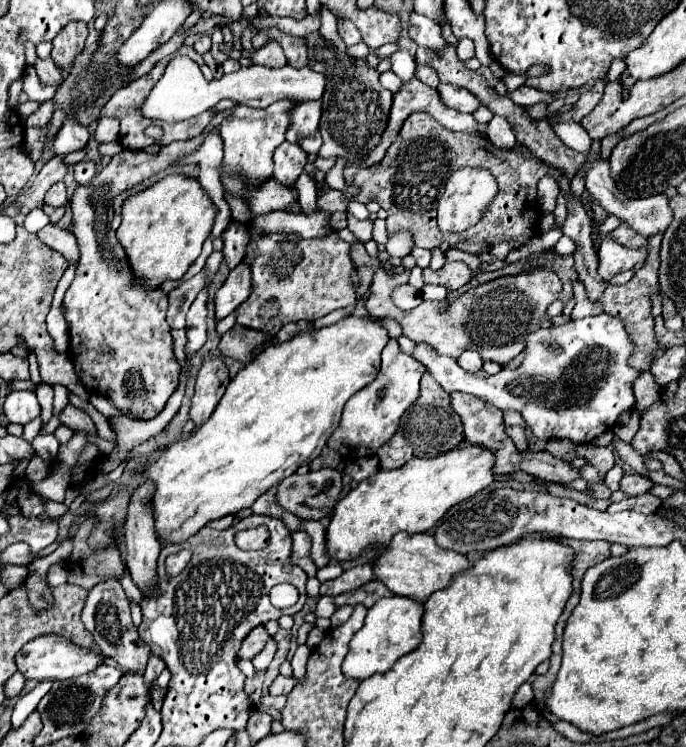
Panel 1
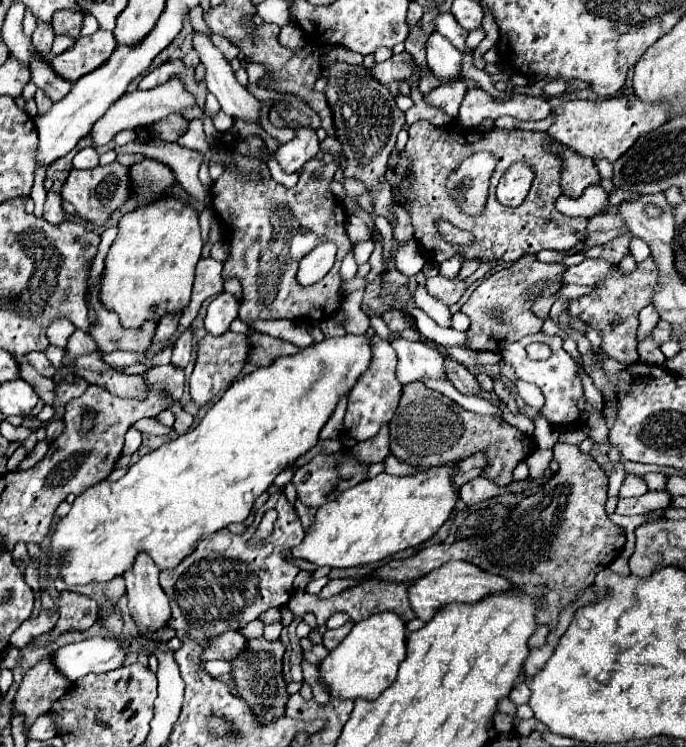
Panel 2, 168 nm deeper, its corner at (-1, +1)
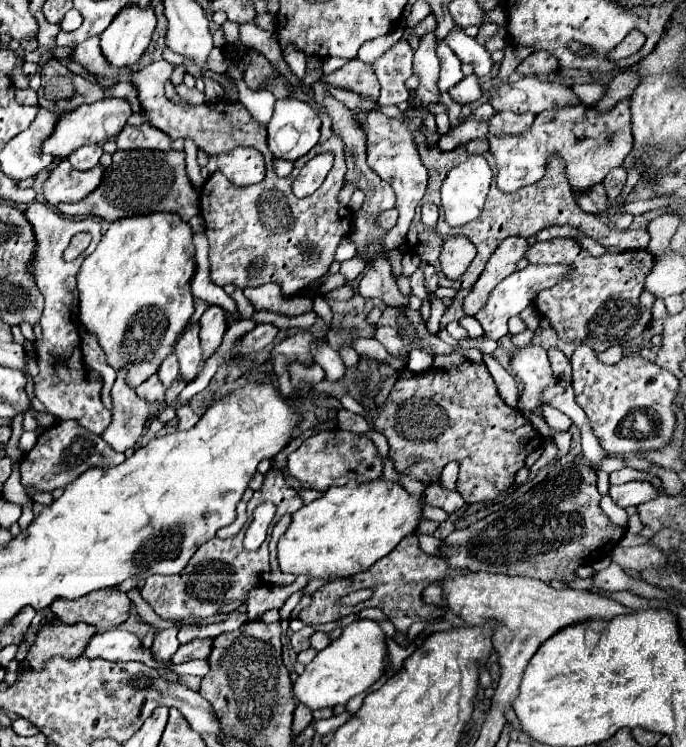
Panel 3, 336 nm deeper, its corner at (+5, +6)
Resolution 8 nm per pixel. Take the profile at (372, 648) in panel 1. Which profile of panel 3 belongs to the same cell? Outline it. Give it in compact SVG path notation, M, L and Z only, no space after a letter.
M355 620L343 628L337 640L331 640L327 648L317 652L305 672L293 684L295 700L307 704L311 710L347 704L353 696L367 692L383 674L387 658L387 636L375 620Z

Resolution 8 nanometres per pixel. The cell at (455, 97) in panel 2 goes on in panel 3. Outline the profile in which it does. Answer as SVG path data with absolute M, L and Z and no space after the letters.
M475 74L463 78L457 86L453 86L449 90L449 96L457 102L457 104L471 104L481 96L481 86Z

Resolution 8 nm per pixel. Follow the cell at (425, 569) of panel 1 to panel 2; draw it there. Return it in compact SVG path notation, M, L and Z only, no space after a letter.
M451 561L451 563L427 573L427 575L415 579L415 583L409 587L409 601L411 601L411 607L419 619L431 621L437 611L441 611L443 607L447 607L451 603L473 605L473 603L485 599L487 595L503 593L509 589L511 589L511 583L507 579L503 579L501 575L487 573L479 567L473 567L467 561Z

